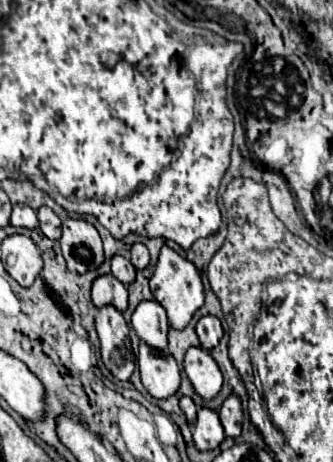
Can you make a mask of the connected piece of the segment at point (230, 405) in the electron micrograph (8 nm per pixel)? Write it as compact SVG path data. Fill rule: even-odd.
M236 395L228 397L220 409L220 423L224 427L226 437L238 437L240 435L240 423L242 423L242 405Z

